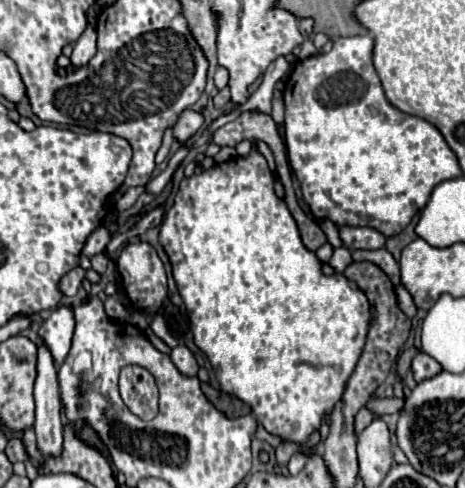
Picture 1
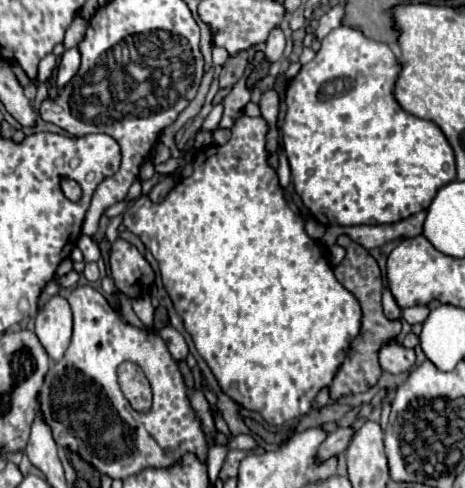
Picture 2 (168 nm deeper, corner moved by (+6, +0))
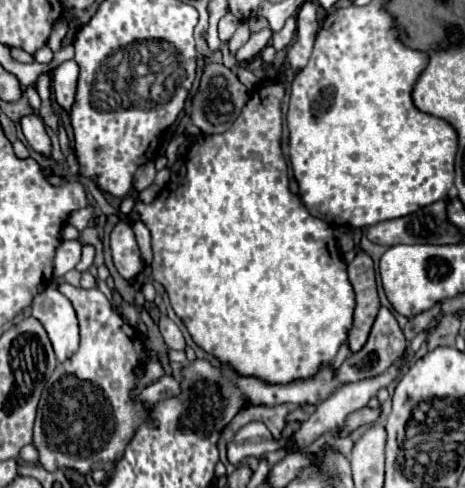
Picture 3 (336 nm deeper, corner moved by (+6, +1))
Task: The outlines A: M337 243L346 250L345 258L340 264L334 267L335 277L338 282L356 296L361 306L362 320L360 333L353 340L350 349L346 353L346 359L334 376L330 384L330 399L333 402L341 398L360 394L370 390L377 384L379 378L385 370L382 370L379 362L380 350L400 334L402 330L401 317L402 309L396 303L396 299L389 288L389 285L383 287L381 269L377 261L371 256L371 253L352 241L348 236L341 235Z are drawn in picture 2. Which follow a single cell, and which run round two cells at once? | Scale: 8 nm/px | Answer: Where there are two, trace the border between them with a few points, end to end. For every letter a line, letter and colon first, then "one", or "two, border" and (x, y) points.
A: two, border (383, 287), (381, 293), (382, 311), (388, 317), (398, 319)

